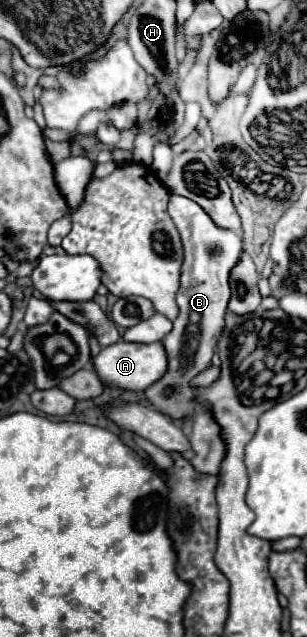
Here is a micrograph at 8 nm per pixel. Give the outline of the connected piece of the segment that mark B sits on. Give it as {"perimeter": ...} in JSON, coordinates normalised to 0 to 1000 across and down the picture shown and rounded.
{"perimeter":[[[564,306],[550,312],[550,338],[577,353],[596,378],[596,419],[577,457],[583,498],[564,504],[564,520],[531,532],[531,545],[544,551],[550,576],[544,586],[472,611],[472,620],[498,639],[511,639],[531,651],[564,661],[603,661],[629,655],[648,608],[622,604],[629,592],[687,576],[687,564],[700,545],[733,516],[733,491],[752,469],[746,435],[752,422],[779,413],[785,397],[798,391],[792,375],[752,363],[713,356],[635,316]]]}

